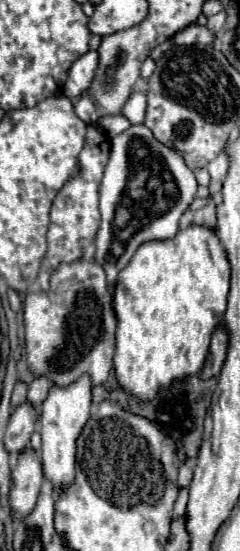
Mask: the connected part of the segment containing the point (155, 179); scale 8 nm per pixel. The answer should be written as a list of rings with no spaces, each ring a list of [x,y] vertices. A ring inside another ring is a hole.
[[[130,125],[112,137],[110,159],[100,185],[102,225],[94,239],[94,261],[104,269],[110,287],[144,241],[176,235],[180,217],[192,203],[196,187],[194,171],[184,165],[184,157],[156,141],[146,125]]]

